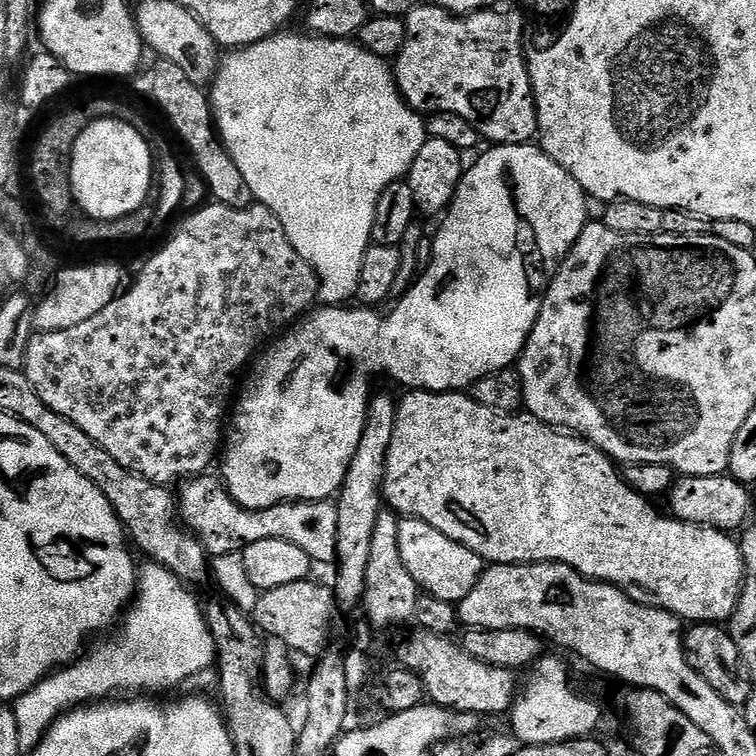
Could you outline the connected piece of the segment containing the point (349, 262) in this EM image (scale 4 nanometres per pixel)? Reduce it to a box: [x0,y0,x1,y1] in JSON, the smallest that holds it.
[210,34,430,306]

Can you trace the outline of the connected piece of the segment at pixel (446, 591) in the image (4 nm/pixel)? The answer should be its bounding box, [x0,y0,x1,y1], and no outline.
[398,519,486,602]

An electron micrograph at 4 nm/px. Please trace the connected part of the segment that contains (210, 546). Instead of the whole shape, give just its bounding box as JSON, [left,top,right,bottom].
[179,474,268,557]

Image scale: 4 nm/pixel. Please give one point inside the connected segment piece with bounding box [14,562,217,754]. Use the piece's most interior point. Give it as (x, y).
(165, 638)

